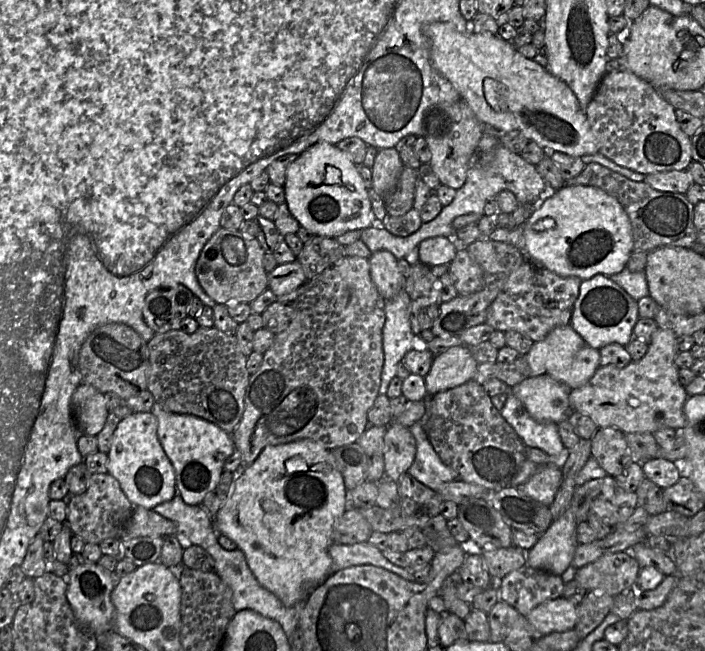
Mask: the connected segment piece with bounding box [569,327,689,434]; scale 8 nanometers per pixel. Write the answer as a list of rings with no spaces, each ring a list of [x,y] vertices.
[[[669,329],[653,333],[647,353],[626,367],[599,367],[583,386],[570,391],[571,411],[589,416],[599,428],[612,427],[626,433],[655,433],[663,428],[682,429],[686,425],[683,406],[689,397],[678,379],[675,356],[677,337]]]

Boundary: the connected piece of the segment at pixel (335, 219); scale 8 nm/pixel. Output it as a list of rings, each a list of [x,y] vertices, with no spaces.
[[[321,142],[303,151],[289,165],[283,187],[291,214],[314,235],[337,237],[351,230],[383,227],[372,211],[358,166],[335,144]]]

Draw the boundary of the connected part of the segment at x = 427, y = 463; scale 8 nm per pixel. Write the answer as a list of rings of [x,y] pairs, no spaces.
[[[416,422],[409,429],[416,441],[416,454],[407,473],[434,491],[442,484],[457,480],[457,473],[446,466],[434,451],[422,423]]]

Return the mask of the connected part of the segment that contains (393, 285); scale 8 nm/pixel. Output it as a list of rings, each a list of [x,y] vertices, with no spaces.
[[[387,250],[373,252],[369,258],[370,276],[380,295],[393,298],[402,289],[397,258]]]

